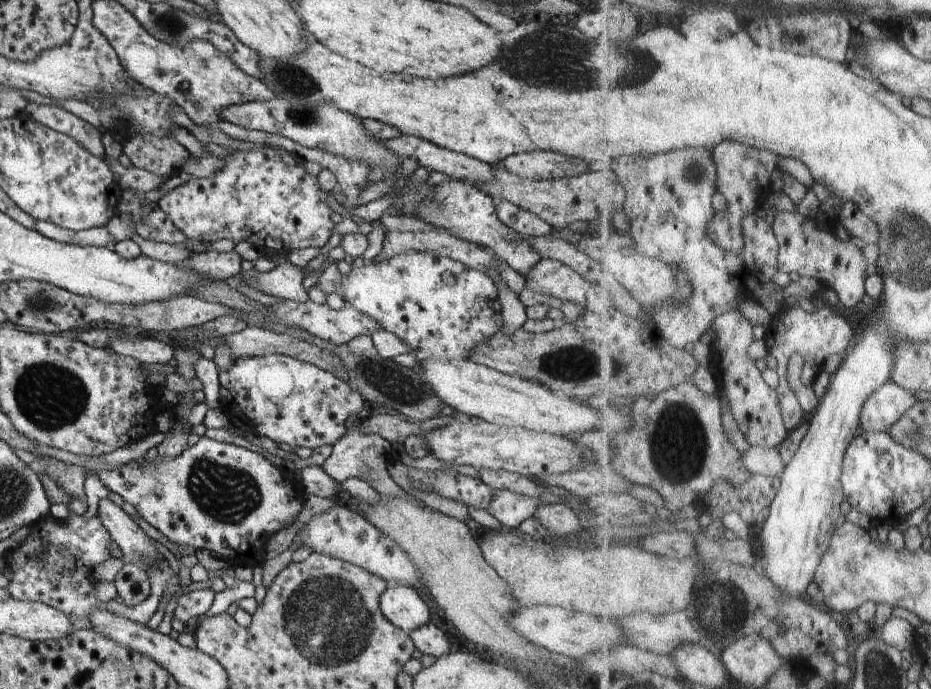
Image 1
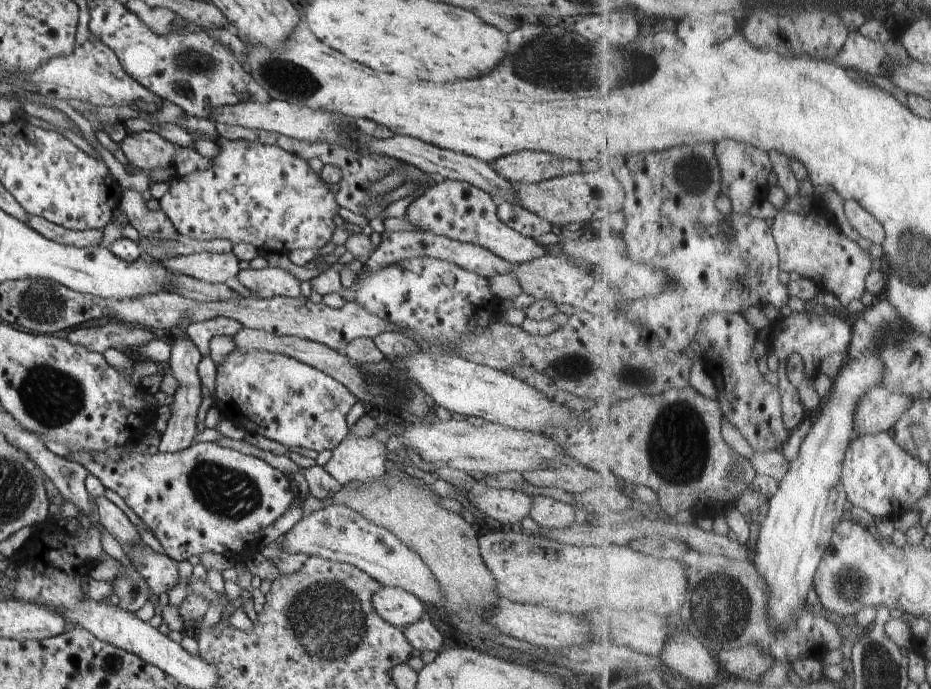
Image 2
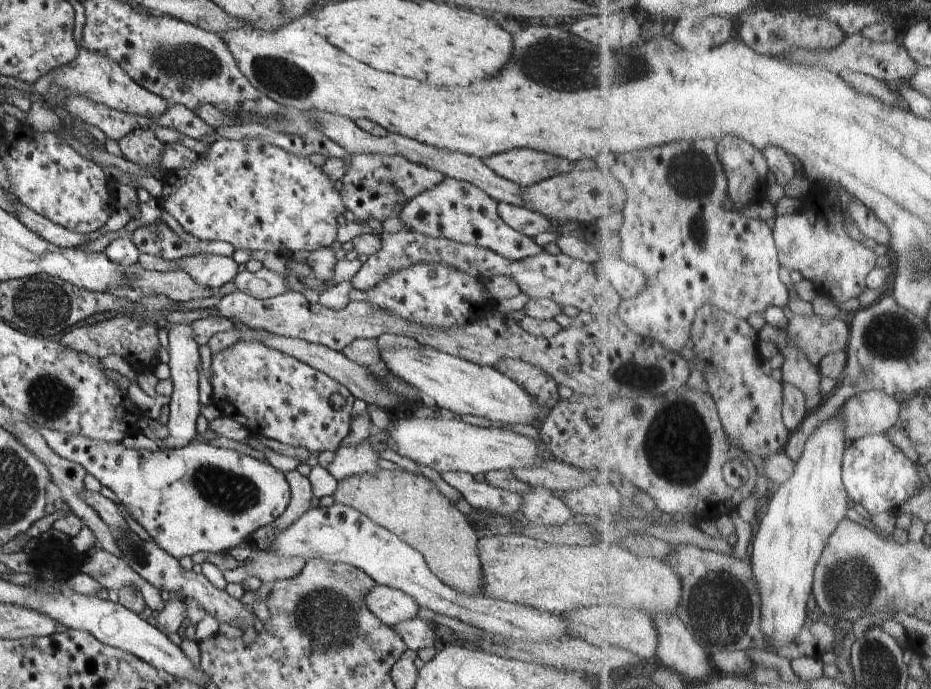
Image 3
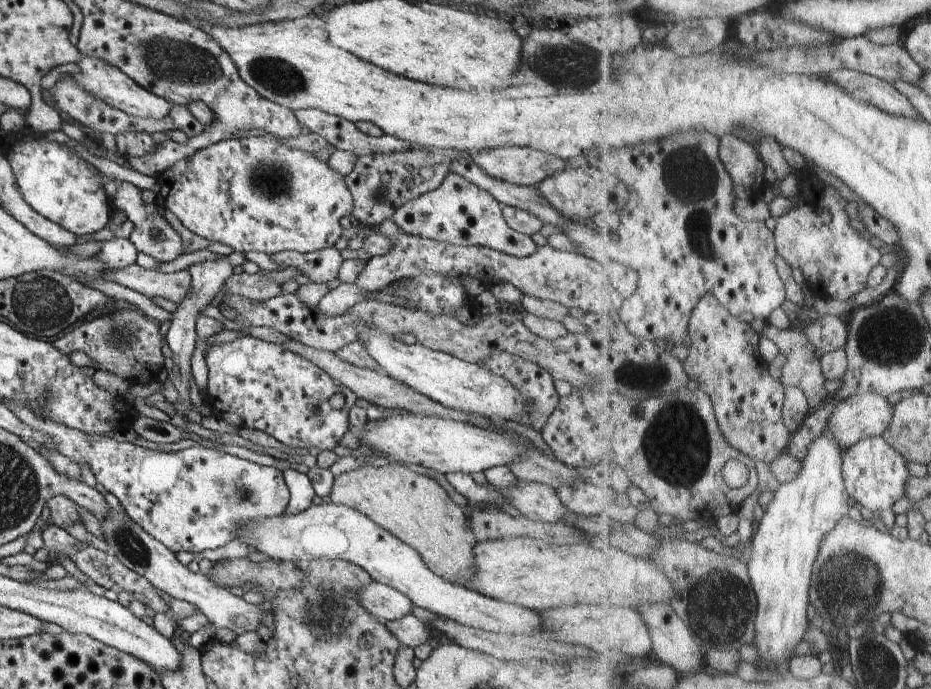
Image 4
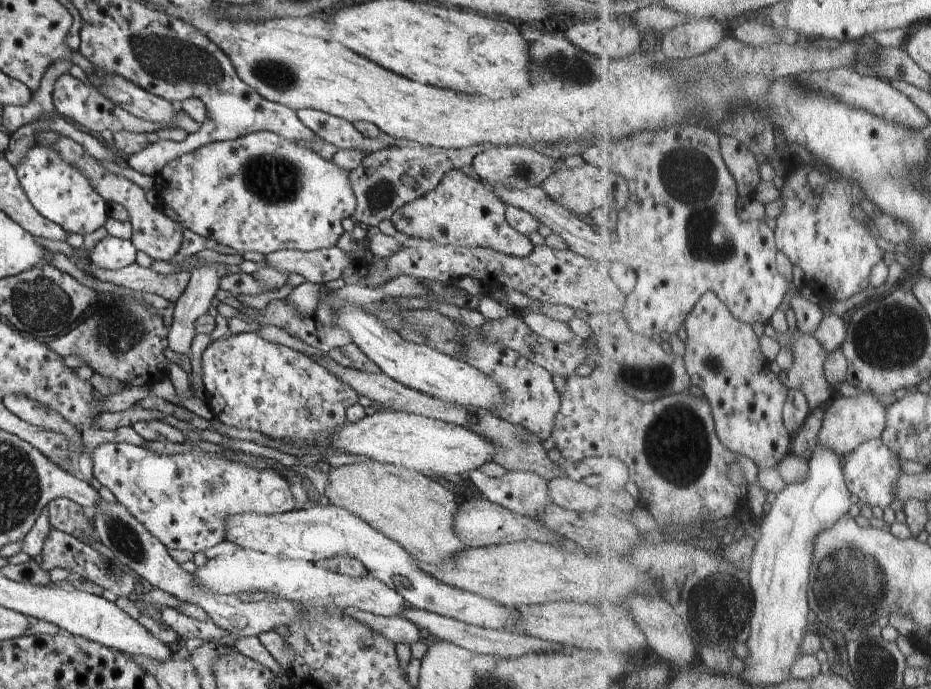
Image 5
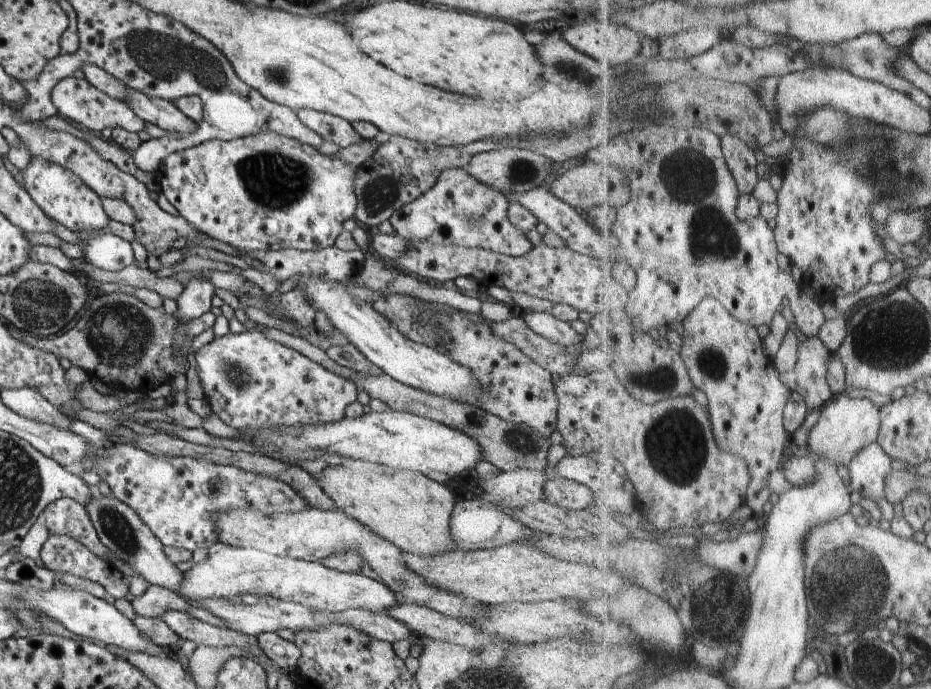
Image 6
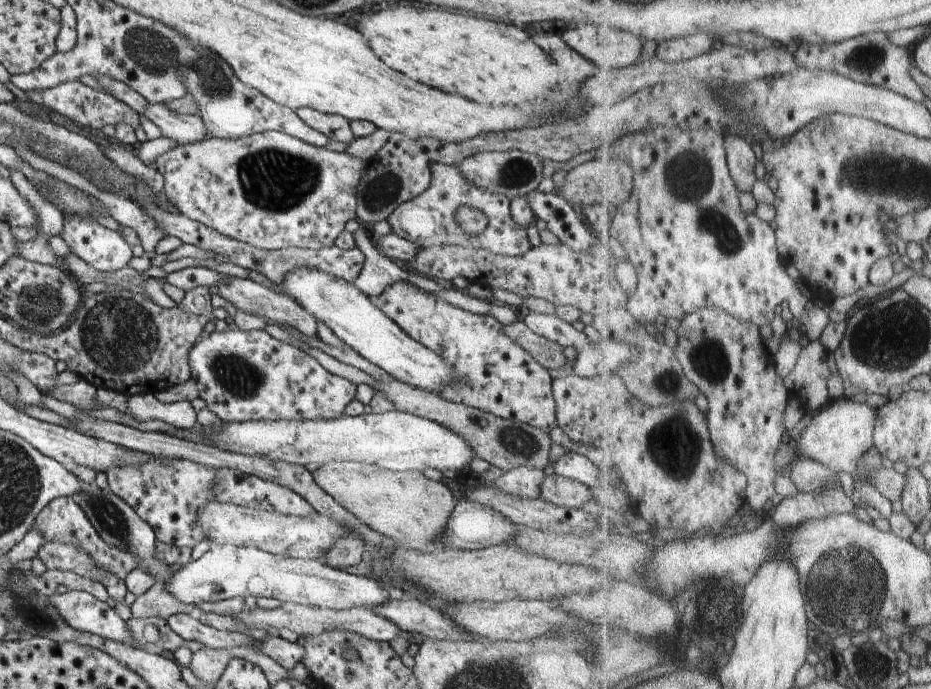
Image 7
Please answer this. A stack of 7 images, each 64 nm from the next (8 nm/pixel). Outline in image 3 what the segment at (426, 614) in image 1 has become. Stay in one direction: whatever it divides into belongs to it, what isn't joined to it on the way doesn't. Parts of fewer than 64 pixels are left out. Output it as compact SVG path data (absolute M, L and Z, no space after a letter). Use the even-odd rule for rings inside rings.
M384 585L376 586L366 594L366 606L386 626L394 626L404 620L416 618L419 610L418 604L412 596L401 590Z

